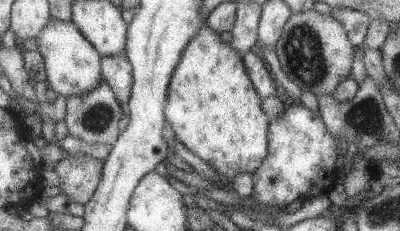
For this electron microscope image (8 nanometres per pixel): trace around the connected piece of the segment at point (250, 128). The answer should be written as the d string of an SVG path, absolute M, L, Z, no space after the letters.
M205 23L185 47L181 62L173 73L165 109L168 125L176 139L192 153L230 180L240 172L253 174L269 154L270 120L261 108L261 95L253 84L244 58L232 43L223 42L221 33Z

